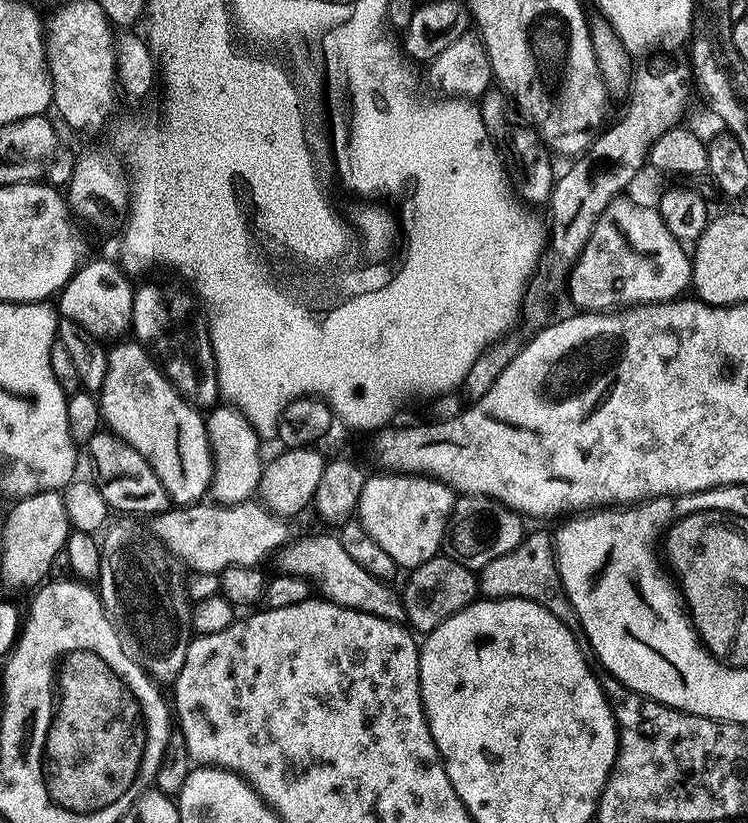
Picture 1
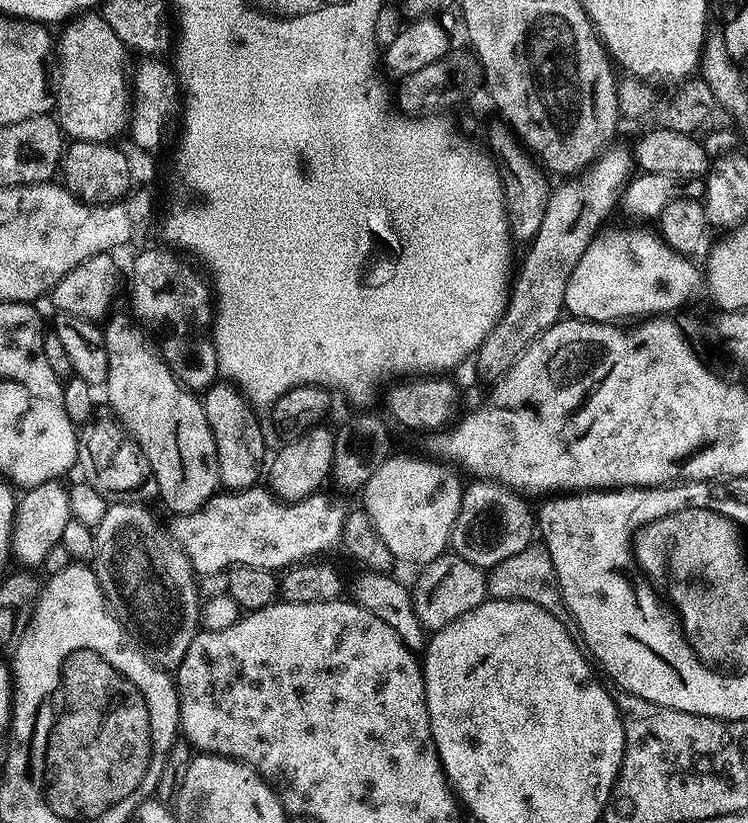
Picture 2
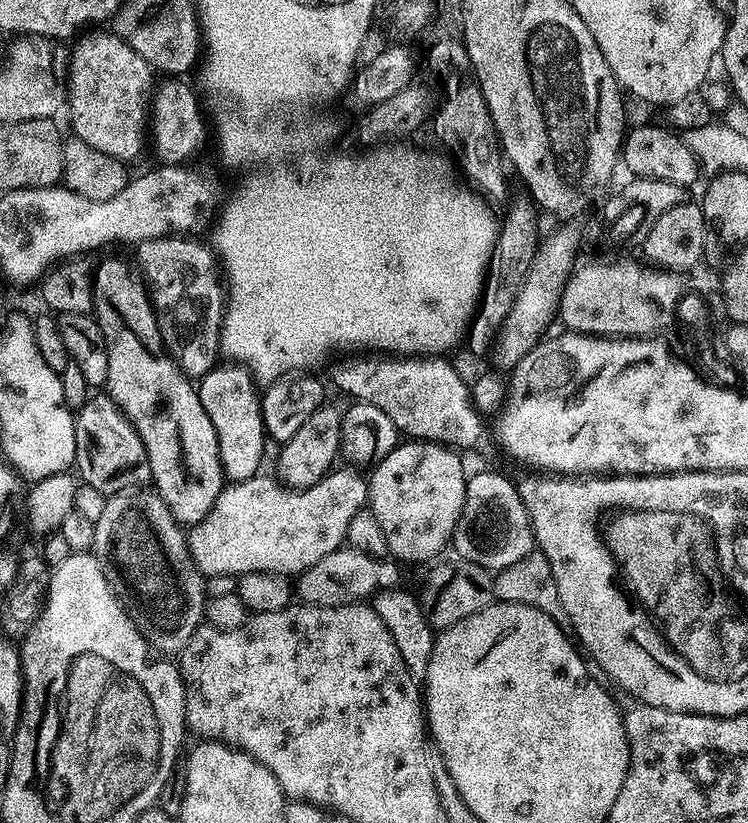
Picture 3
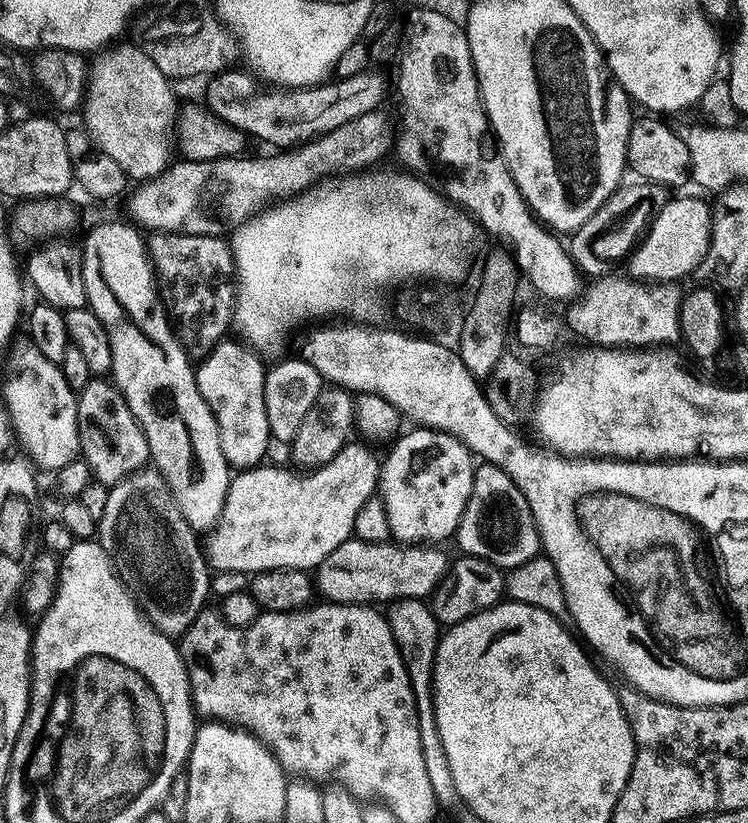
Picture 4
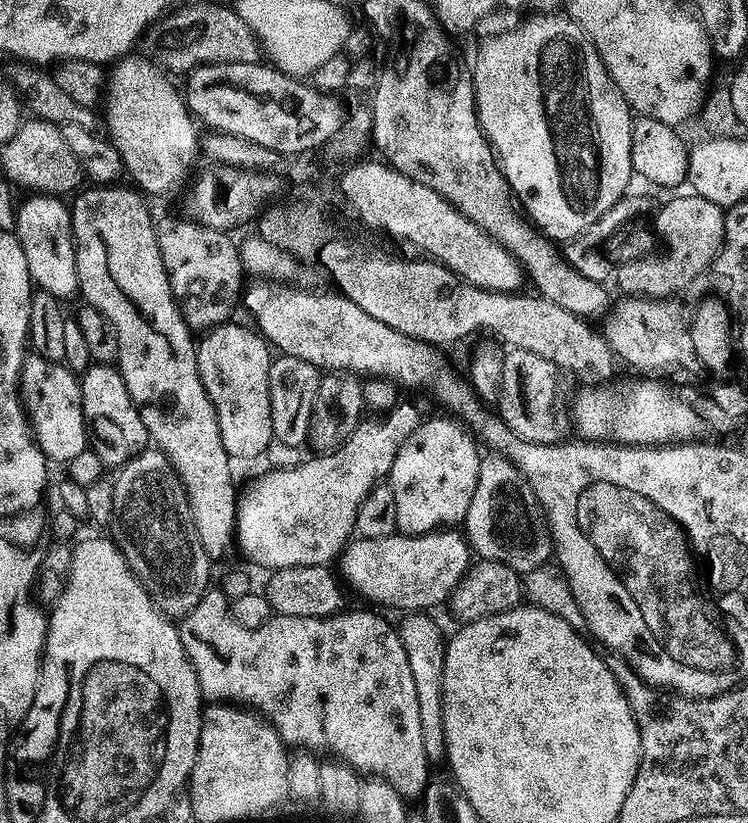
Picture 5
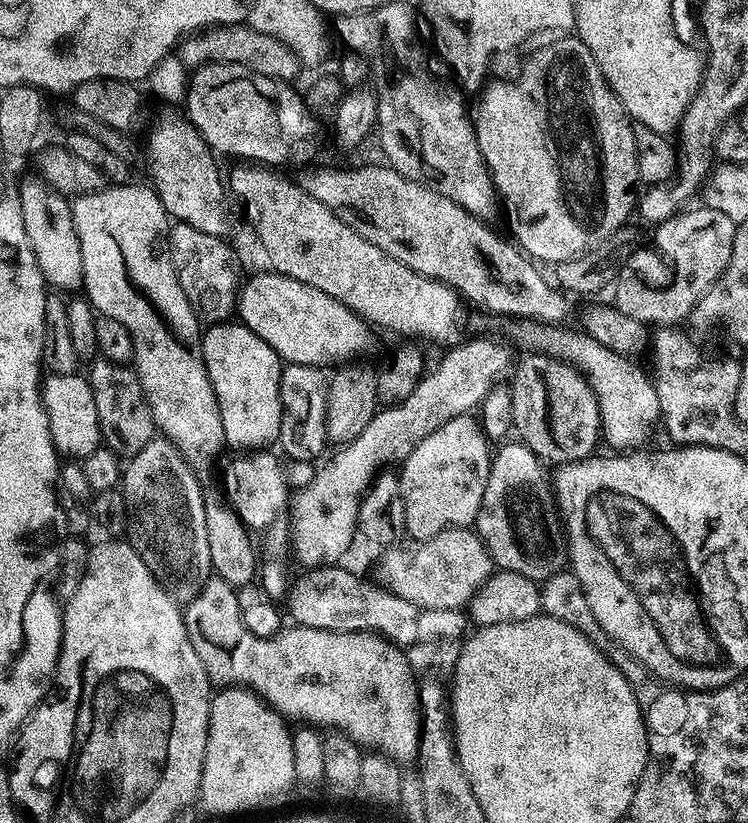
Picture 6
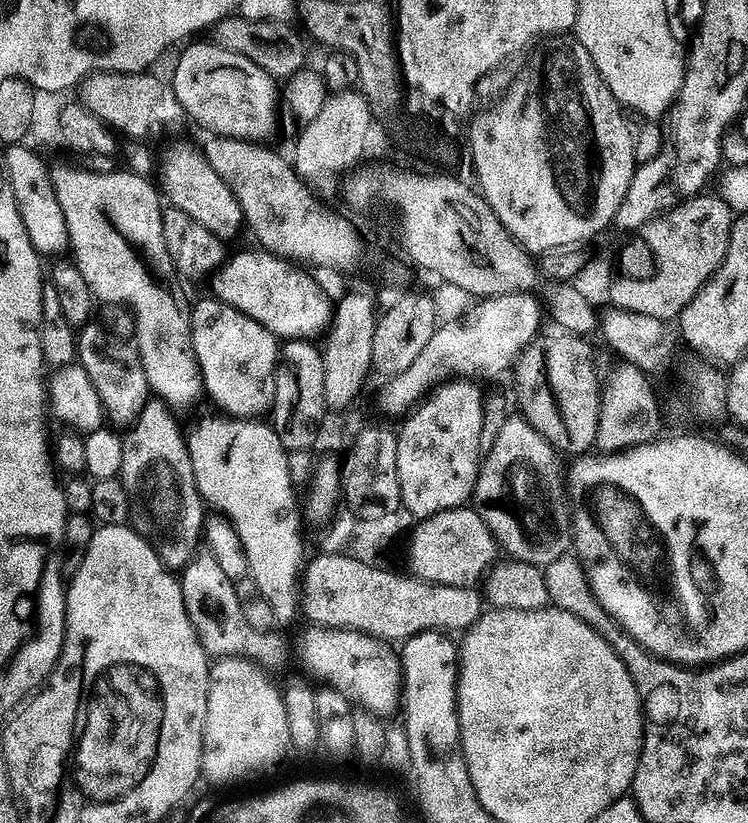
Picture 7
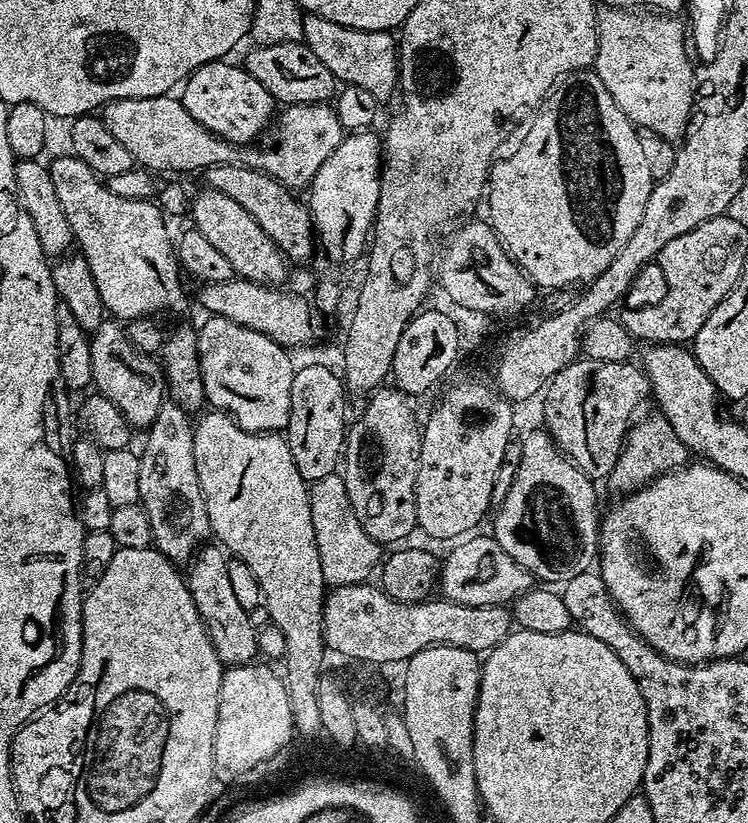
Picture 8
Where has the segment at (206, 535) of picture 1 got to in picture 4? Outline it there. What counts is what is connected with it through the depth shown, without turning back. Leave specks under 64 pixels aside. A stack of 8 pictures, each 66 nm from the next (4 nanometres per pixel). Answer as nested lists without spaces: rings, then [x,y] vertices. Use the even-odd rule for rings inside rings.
[[[350,442],[335,458],[311,474],[287,472],[284,468],[246,468],[229,479],[220,516],[207,533],[206,559],[217,572],[238,570],[241,574],[273,572],[279,568],[314,570],[340,544],[353,535],[355,515],[379,485],[380,460],[367,445]]]

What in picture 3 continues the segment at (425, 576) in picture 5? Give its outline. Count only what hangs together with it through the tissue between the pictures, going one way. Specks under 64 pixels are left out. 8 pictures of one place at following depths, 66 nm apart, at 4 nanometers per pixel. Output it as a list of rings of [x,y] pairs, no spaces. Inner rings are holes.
[[[349,547],[339,548],[295,577],[294,594],[301,603],[314,606],[338,606],[358,602],[365,599],[366,595],[373,595],[379,588],[395,587],[398,582],[395,566],[397,567],[390,560],[376,560]]]

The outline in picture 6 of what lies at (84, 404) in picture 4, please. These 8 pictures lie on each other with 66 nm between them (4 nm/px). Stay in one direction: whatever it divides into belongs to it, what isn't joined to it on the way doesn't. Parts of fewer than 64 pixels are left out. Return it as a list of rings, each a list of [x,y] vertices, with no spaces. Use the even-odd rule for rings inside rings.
[[[96,358],[91,361],[92,369],[86,372],[88,389],[92,392],[92,402],[96,411],[96,421],[100,427],[100,440],[103,447],[115,453],[120,458],[131,458],[137,456],[141,449],[145,448],[154,438],[154,425],[152,413],[149,412],[143,396],[140,395],[140,383],[136,378],[135,371],[131,367],[122,364],[109,364],[103,358]]]

